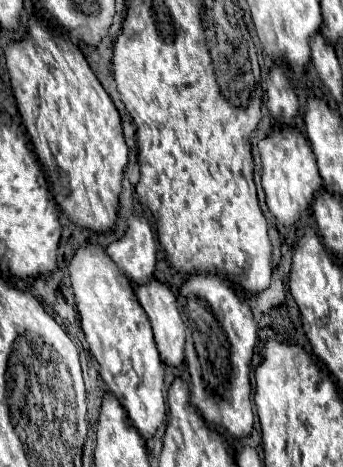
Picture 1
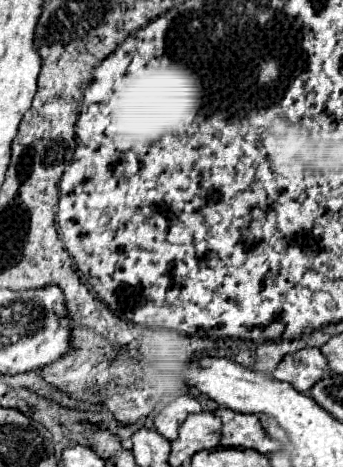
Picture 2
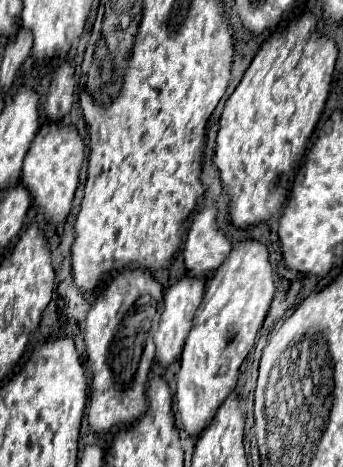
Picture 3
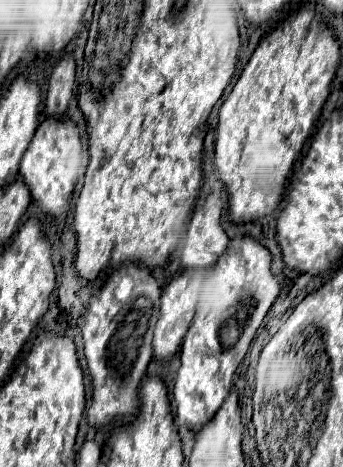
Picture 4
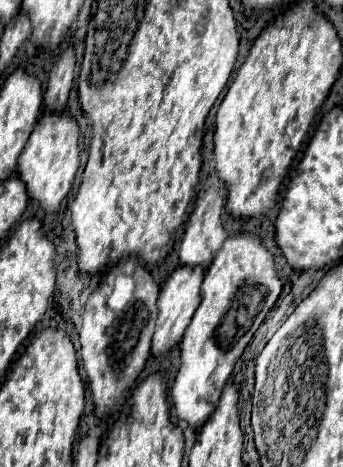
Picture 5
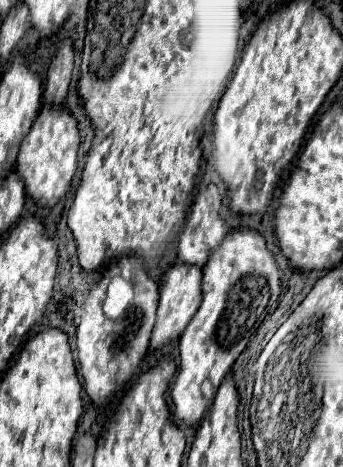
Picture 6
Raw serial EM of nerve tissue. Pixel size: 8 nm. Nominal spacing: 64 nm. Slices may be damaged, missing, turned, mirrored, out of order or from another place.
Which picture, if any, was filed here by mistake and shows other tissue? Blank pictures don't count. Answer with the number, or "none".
2

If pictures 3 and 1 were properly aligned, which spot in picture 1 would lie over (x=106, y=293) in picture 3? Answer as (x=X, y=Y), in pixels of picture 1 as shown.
(x=236, y=293)

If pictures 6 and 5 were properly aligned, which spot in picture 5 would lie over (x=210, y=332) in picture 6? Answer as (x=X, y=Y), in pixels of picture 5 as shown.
(x=210, y=332)

